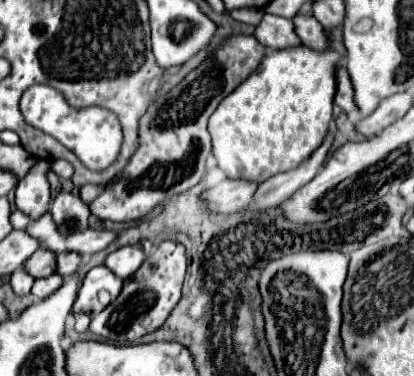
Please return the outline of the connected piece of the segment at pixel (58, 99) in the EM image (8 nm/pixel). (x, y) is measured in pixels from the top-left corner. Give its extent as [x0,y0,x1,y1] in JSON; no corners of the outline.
[20,85,122,171]

